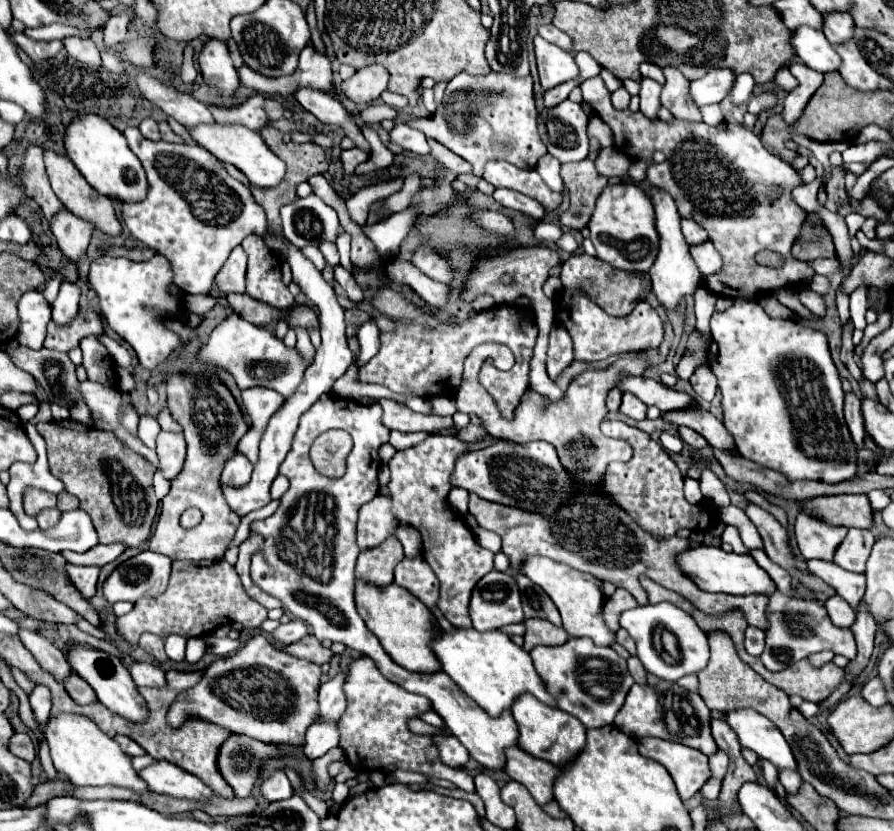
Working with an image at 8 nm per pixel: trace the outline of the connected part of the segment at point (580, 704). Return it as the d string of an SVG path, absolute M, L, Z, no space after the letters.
M570 638L564 646L536 646L530 650L530 658L538 674L548 682L548 692L556 696L558 708L578 718L586 728L612 724L634 684L626 660L612 648L596 646L590 638Z

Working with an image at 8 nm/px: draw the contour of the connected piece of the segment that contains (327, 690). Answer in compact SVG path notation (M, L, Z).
M340 672L332 680L328 680L320 686L318 720L340 720L340 716L344 714L344 710L346 710L344 678L346 678L346 672Z

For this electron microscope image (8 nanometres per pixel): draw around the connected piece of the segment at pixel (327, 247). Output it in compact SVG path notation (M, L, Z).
M320 242L320 244L318 244L318 248L324 256L326 262L328 262L332 266L339 264L340 258L335 243Z

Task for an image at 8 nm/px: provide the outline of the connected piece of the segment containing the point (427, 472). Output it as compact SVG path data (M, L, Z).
M428 436L424 442L400 450L388 462L390 466L390 494L376 494L372 502L366 502L360 508L356 524L356 544L358 548L372 550L382 544L386 538L394 536L396 522L412 526L422 536L422 556L434 570L440 580L440 602L438 608L458 628L472 628L468 616L468 602L474 584L492 570L494 552L482 548L472 530L464 524L464 518L454 512L448 504L448 492L452 490L452 470L456 458L466 454L470 448L468 442L456 436Z

